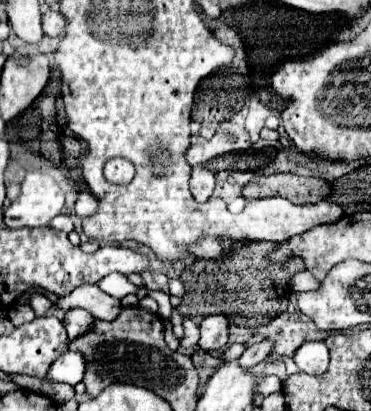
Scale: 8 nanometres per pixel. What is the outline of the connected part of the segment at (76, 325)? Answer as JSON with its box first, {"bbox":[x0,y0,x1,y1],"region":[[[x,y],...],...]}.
{"bbox":[63,309,95,341],"region":[[[69,309],[67,315],[65,315],[65,321],[63,321],[63,325],[65,325],[71,341],[75,337],[79,337],[81,333],[89,333],[93,323],[95,323],[95,319],[91,317],[91,313],[87,313],[83,309]]]}

